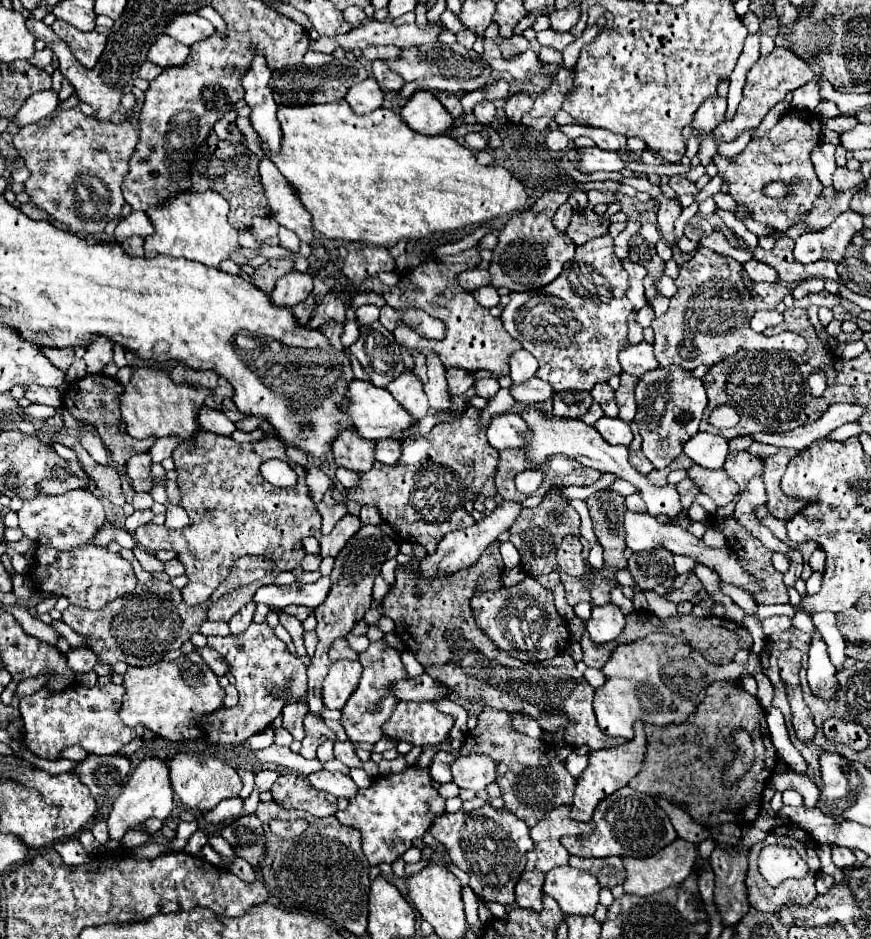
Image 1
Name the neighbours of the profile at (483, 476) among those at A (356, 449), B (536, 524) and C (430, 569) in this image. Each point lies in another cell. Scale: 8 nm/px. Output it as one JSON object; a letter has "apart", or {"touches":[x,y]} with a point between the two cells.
{"A":{"touches":[368,469]},"B":"apart","C":{"touches":[448,533]}}

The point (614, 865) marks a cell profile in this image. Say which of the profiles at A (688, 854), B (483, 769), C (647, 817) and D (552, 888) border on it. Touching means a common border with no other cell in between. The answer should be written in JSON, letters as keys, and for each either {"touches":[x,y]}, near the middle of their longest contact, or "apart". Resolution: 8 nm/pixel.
{"A":{"touches":[623,869]},"B":"apart","C":{"touches":[595,857]},"D":{"touches":[586,871]}}

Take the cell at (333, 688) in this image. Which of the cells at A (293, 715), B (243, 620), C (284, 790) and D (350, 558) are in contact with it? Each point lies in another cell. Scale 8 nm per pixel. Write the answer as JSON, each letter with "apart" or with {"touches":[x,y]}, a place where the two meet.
{"A":"apart","B":"apart","C":"apart","D":{"touches":[321,686]}}

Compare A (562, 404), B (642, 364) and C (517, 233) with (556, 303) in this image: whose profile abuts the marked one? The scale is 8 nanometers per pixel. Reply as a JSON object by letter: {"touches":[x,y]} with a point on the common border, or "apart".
{"A":{"touches":[572,389]},"B":{"touches":[619,360]},"C":{"touches":[550,281]}}

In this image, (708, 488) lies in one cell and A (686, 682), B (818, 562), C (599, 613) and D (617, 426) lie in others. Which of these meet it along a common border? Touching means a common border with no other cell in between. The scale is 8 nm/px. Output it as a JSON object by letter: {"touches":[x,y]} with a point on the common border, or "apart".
{"A":"apart","B":"apart","C":"apart","D":"apart"}

